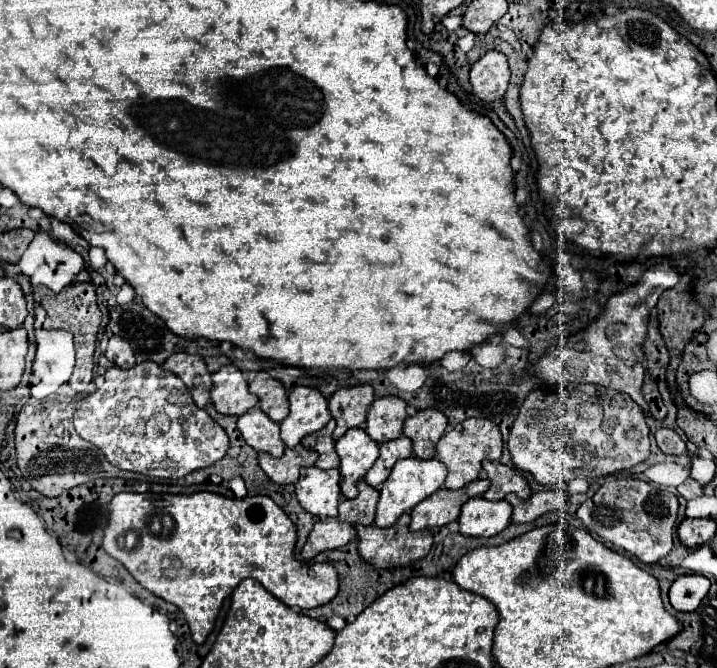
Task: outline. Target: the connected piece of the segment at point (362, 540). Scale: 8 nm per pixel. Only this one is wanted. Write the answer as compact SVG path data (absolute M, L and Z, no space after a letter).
M402 514L394 526L388 528L378 528L374 524L362 526L358 524L358 550L366 562L374 562L378 568L390 568L390 566L406 566L408 562L416 562L424 558L430 548L432 548L432 534L430 530L420 530L420 532L410 532L410 514Z

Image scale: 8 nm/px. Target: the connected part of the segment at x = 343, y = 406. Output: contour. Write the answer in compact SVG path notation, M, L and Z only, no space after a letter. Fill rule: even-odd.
M370 384L338 388L330 398L330 412L338 426L332 438L338 440L348 428L362 426L366 422L366 410L374 400L374 388Z

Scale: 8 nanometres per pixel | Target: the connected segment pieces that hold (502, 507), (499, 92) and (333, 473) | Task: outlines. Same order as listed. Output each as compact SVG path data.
M482 496L470 498L460 512L460 534L466 536L494 536L510 522L512 506L506 500L488 502Z
M486 52L470 70L470 84L474 94L484 102L502 100L508 88L510 70L502 52Z
M302 468L300 478L296 482L296 498L304 510L318 518L338 516L340 472L336 468Z

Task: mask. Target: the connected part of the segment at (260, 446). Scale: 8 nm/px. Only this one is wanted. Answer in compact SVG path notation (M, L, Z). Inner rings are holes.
M258 406L250 408L244 416L238 418L238 430L242 432L246 444L256 452L270 452L276 458L284 454L280 424L270 420Z

